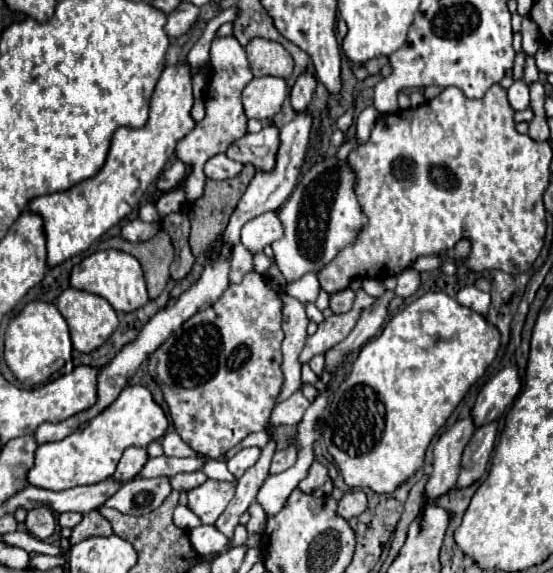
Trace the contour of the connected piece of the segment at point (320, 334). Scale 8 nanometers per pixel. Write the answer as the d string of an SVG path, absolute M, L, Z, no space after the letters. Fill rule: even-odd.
M354 280L354 282L350 284L350 288L352 288L354 294L356 294L356 300L354 300L352 310L346 312L346 314L340 314L340 316L334 314L334 316L326 318L322 324L318 324L316 334L314 334L314 336L308 336L306 346L304 346L304 350L300 352L300 364L310 362L312 356L324 354L326 350L330 350L332 346L336 346L338 342L342 342L342 340L352 332L352 328L356 326L356 322L358 322L358 318L360 318L360 314L362 314L362 310L366 310L366 308L374 302L374 298L364 292L360 280Z

